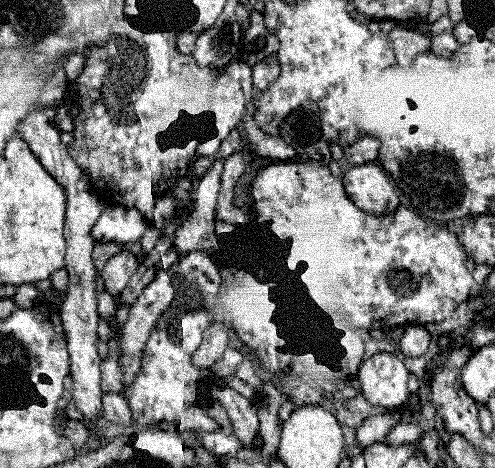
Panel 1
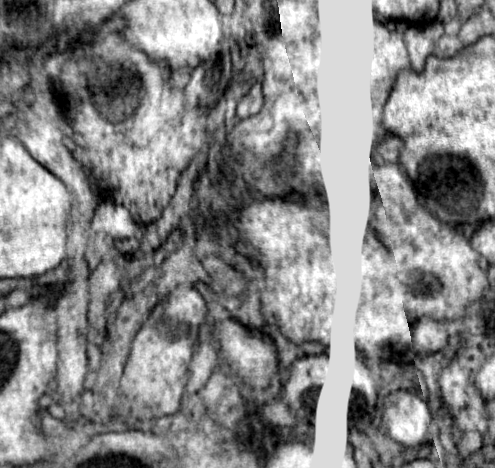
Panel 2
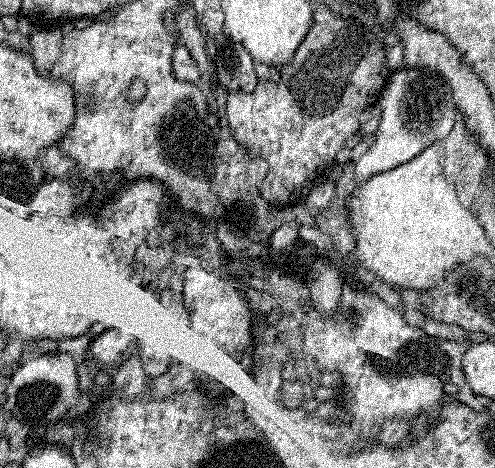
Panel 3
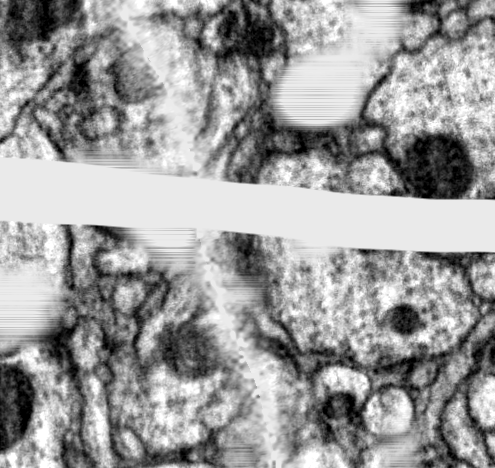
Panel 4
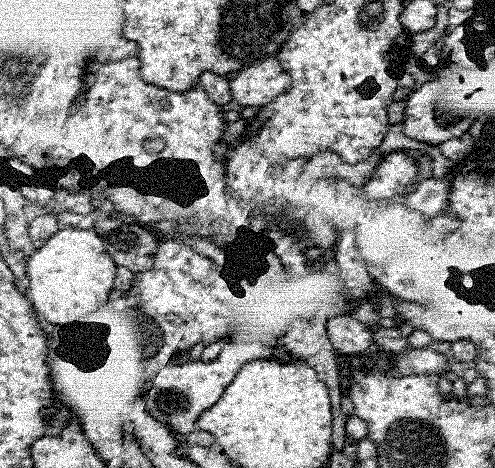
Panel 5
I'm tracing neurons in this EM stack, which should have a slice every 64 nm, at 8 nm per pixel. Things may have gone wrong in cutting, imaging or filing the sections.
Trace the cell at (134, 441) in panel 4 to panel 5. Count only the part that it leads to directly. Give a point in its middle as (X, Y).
(463, 350)

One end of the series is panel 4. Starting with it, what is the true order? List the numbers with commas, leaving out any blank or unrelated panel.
4, 1, 2, 5, 3

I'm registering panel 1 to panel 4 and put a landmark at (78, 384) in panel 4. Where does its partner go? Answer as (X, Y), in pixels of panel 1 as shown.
(71, 351)

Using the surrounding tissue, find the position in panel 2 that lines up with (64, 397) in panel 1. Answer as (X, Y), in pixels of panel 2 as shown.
(48, 395)

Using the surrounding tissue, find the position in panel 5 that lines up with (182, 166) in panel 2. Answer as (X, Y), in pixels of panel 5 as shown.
(209, 265)

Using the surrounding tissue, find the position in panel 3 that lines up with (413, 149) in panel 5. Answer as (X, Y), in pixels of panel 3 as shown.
(83, 365)

